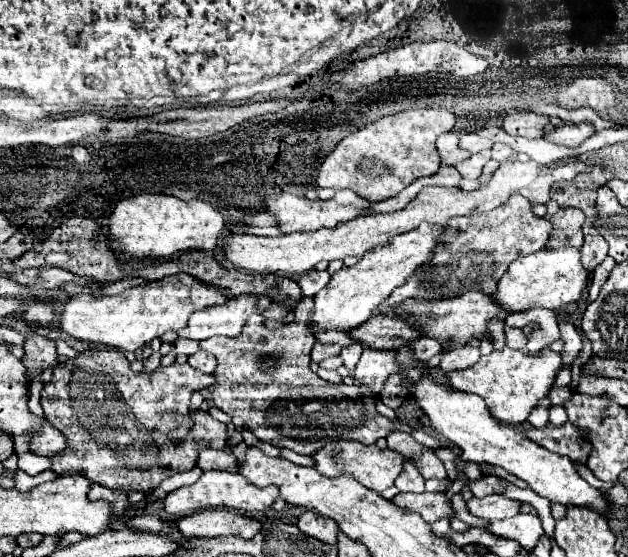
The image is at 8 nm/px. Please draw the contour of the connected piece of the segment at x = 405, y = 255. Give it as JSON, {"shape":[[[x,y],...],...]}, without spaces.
{"shape":[[[422,225],[414,231],[402,233],[390,239],[384,247],[374,247],[368,251],[356,265],[342,267],[330,279],[330,283],[314,295],[314,309],[308,319],[310,331],[316,335],[318,331],[350,331],[370,319],[372,311],[406,279],[416,271],[426,259],[430,259],[430,251],[438,235],[442,235],[444,227],[440,225]]]}

